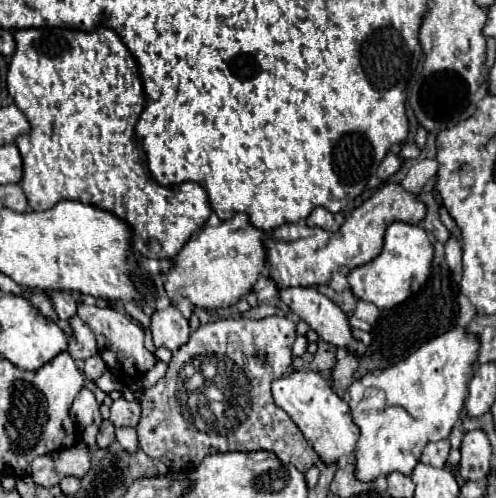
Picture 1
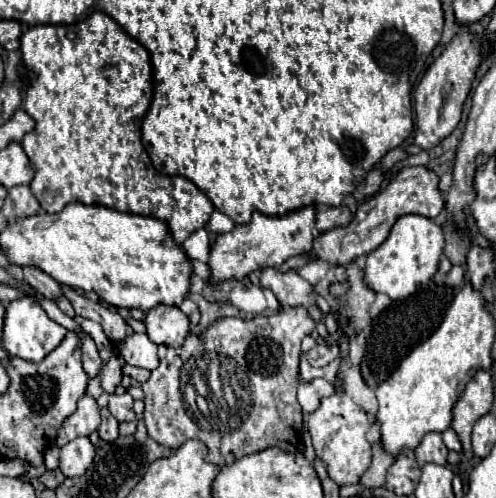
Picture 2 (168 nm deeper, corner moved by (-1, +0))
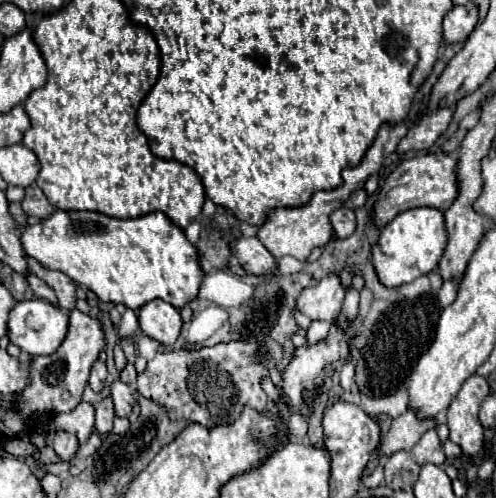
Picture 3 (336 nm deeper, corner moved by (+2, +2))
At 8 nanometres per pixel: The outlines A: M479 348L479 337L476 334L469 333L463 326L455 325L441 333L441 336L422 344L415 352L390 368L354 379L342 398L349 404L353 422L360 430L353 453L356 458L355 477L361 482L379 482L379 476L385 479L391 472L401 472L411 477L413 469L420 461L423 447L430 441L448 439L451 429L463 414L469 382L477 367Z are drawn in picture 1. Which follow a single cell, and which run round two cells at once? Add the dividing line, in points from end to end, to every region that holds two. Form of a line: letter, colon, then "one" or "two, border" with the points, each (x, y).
A: one

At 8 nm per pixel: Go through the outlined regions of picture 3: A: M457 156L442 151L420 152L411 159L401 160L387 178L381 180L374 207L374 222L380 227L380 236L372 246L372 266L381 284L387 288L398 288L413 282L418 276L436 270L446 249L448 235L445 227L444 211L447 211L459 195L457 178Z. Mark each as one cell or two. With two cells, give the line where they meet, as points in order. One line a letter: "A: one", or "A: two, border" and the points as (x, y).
A: two, border (443, 211), (438, 207), (429, 205), (411, 207), (397, 213), (380, 227)

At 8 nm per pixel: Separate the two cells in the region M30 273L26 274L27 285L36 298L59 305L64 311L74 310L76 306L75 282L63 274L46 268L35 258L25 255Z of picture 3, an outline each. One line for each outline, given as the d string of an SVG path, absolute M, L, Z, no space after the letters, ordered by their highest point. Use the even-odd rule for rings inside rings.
M25 255L27 267L30 273L35 274L39 279L44 280L50 288L53 289L57 296L58 305L64 311L74 310L76 306L76 286L75 282L63 274L63 272L58 272L46 268L35 258L30 258L30 256Z
M33 273L26 274L27 285L30 286L33 294L36 298L43 299L44 301L49 301L51 304L58 305L58 300L55 292L50 288L44 280L39 279Z

